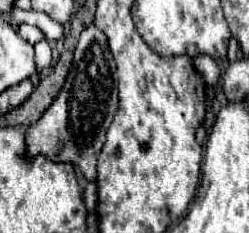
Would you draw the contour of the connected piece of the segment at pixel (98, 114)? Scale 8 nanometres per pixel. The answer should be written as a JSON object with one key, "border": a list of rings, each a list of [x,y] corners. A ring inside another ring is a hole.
{"border":[[[88,25],[76,45],[74,61],[66,83],[54,103],[44,111],[38,123],[26,133],[28,155],[34,157],[44,153],[48,159],[62,163],[70,161],[78,165],[88,181],[96,179],[96,157],[106,139],[106,129],[112,123],[114,111],[118,109],[118,75],[114,75],[114,63],[110,49],[106,47],[106,35],[96,27]]]}

